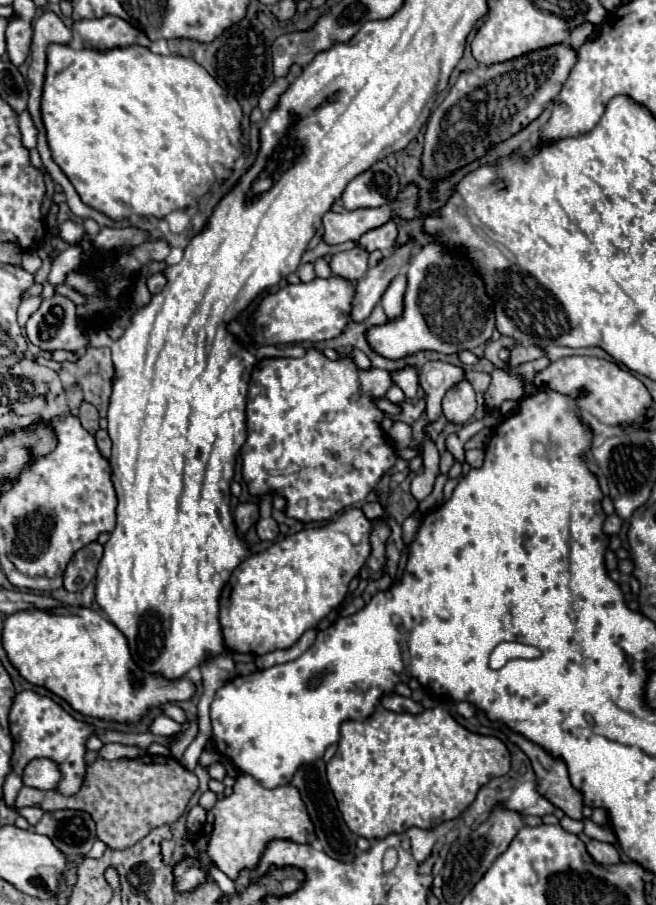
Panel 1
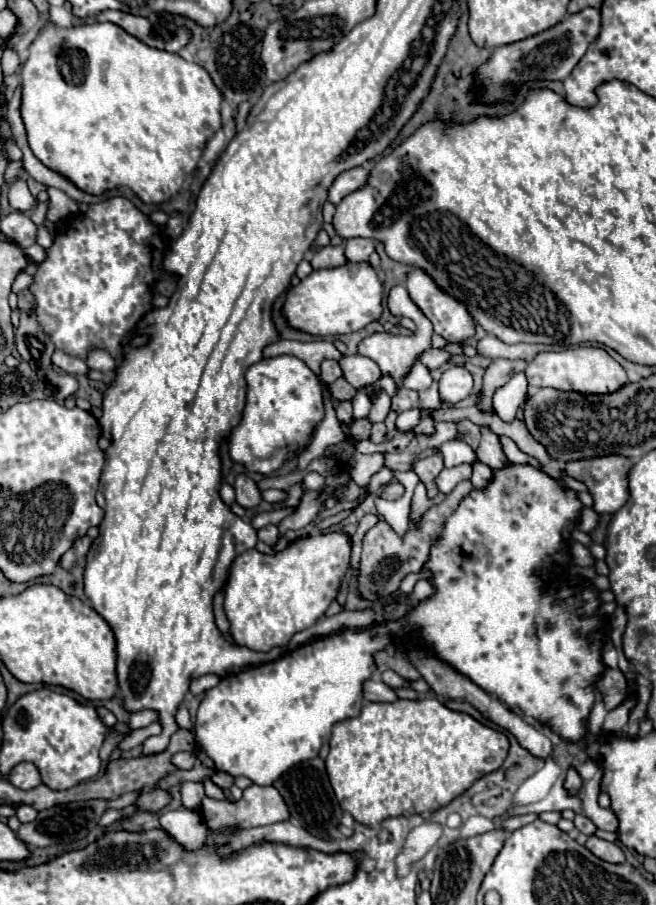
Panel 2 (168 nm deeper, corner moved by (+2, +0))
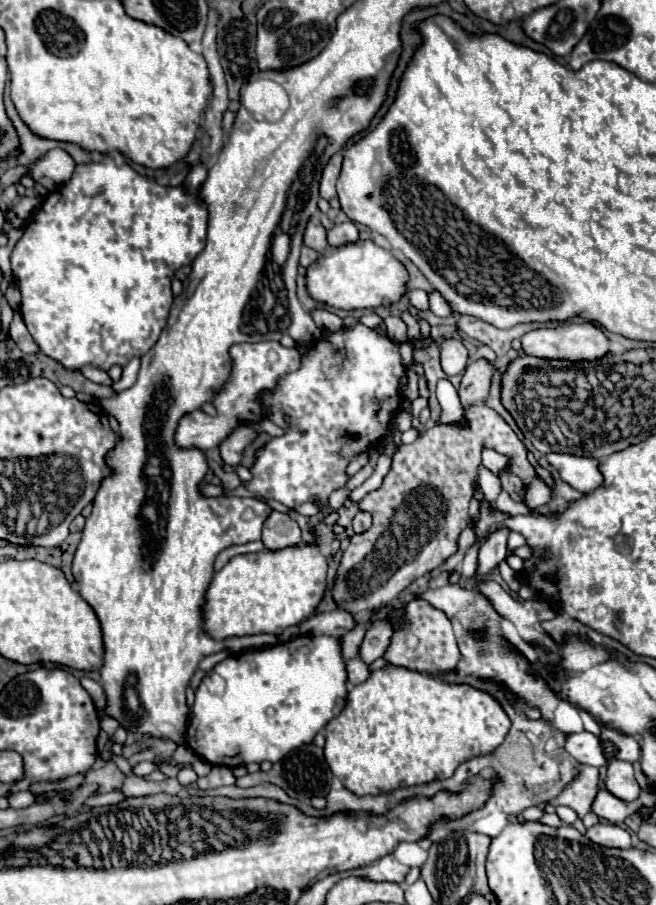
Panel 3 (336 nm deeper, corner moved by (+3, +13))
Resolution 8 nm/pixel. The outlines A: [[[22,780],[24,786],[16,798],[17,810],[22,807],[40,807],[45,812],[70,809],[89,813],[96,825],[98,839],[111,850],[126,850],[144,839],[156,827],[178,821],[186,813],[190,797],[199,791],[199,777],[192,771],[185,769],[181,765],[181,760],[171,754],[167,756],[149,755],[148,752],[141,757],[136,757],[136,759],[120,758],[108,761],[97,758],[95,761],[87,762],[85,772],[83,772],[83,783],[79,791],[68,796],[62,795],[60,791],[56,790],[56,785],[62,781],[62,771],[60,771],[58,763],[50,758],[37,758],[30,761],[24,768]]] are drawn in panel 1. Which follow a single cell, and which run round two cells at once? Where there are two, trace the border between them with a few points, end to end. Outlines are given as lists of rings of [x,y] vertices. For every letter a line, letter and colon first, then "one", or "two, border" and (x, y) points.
A: two, border (24, 786), (43, 789), (55, 788)

